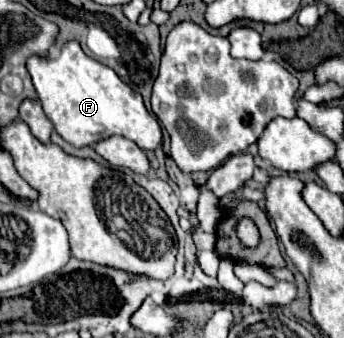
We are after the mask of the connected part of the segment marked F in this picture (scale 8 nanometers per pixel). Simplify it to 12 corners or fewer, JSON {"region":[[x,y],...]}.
{"region":[[77,40],[27,72],[73,146],[119,134],[155,150],[163,134],[113,68]]}

